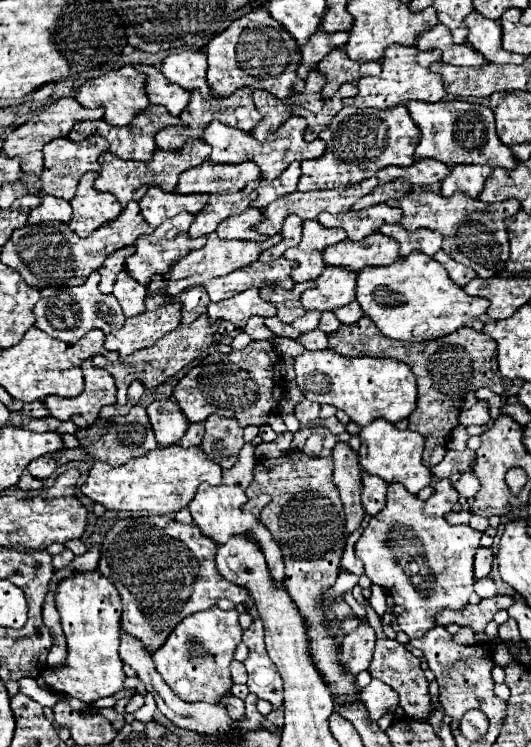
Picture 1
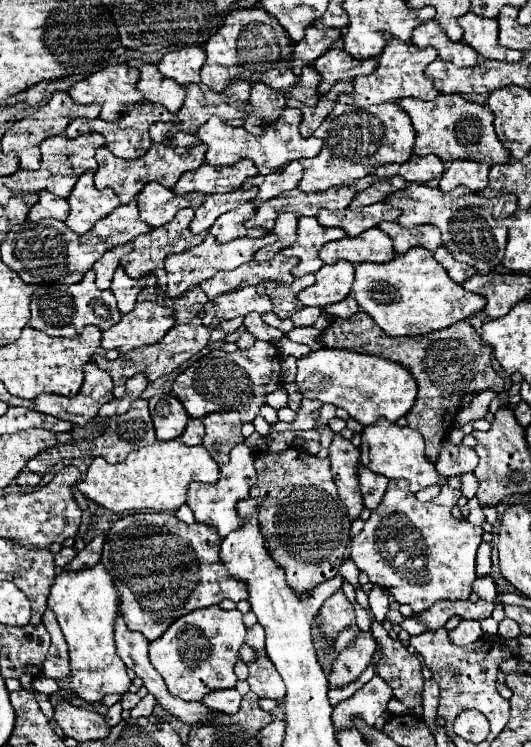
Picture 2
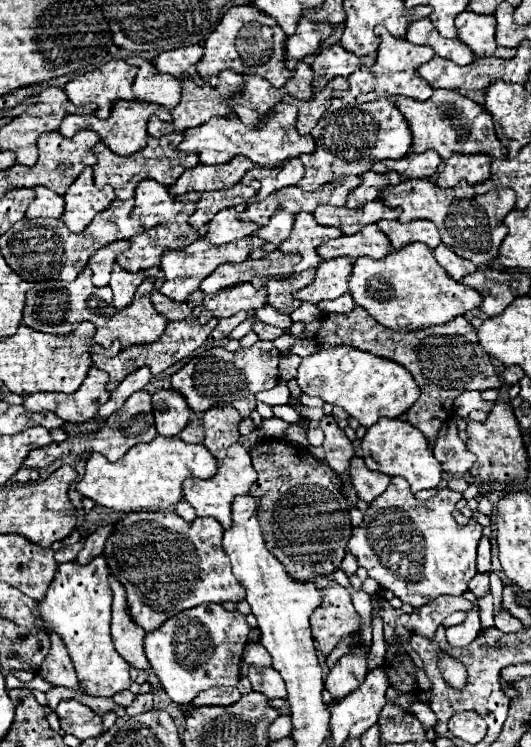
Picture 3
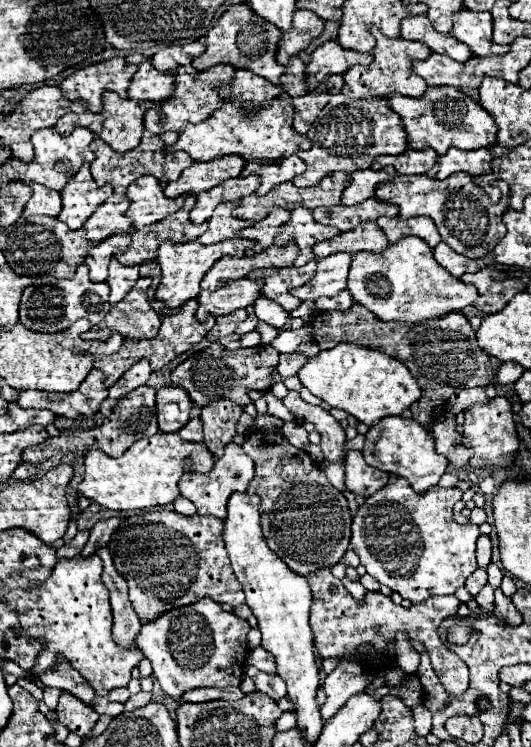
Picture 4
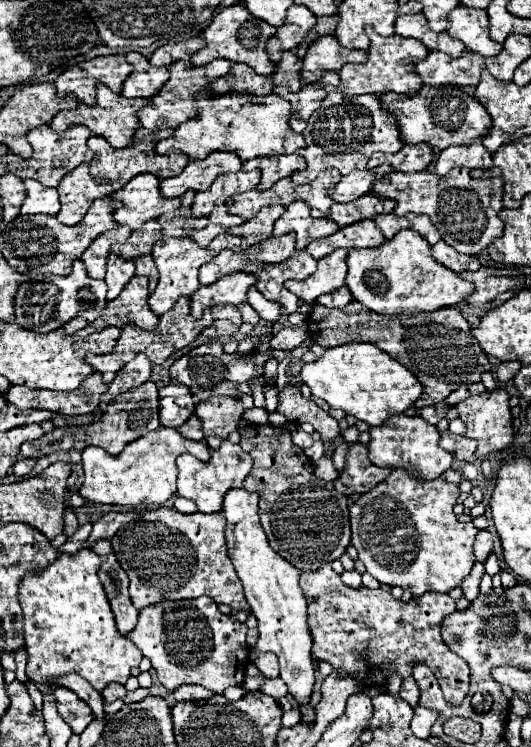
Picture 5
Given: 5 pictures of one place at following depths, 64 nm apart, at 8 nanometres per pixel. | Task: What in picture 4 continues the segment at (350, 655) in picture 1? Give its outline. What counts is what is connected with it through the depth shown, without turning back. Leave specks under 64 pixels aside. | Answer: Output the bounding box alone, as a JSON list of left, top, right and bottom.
[322,664,368,722]

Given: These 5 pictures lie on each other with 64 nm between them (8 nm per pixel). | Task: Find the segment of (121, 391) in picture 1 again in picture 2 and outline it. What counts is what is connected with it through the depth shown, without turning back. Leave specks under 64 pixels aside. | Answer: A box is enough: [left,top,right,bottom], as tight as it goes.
[94,314,213,398]

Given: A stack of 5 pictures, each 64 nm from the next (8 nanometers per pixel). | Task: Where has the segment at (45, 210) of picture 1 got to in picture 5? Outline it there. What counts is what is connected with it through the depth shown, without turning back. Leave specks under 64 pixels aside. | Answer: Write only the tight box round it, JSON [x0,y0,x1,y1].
[22,180,60,214]

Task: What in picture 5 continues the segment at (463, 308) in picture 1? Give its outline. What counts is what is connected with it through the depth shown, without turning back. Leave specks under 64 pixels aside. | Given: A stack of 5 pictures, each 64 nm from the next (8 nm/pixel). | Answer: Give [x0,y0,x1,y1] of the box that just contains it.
[346,230,474,314]

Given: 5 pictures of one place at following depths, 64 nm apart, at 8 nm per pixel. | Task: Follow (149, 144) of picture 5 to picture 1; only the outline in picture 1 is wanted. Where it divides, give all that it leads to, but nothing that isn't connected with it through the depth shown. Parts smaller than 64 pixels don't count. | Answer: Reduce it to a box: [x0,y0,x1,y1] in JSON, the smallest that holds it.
[94,138,210,206]

